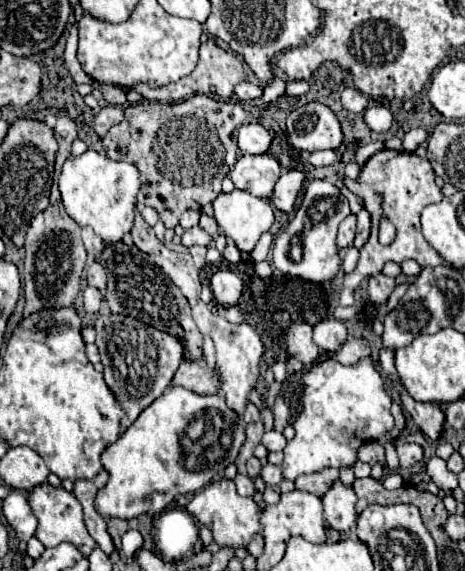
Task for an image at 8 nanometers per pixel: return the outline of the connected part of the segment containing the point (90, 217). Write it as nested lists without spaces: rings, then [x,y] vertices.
[[[88,149],[80,157],[68,157],[60,173],[60,195],[68,215],[80,227],[92,227],[104,243],[114,243],[132,229],[136,193],[140,191],[140,171],[128,161],[112,161],[106,155]]]

